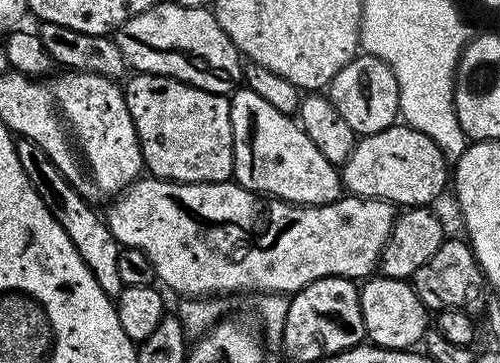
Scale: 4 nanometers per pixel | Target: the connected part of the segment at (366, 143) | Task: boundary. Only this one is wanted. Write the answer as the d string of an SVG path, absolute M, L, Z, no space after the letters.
M396 124L385 128L385 132L362 135L356 141L353 152L341 167L341 182L348 195L356 198L380 198L396 208L413 206L430 207L449 186L449 162L437 143L423 132L406 124Z

